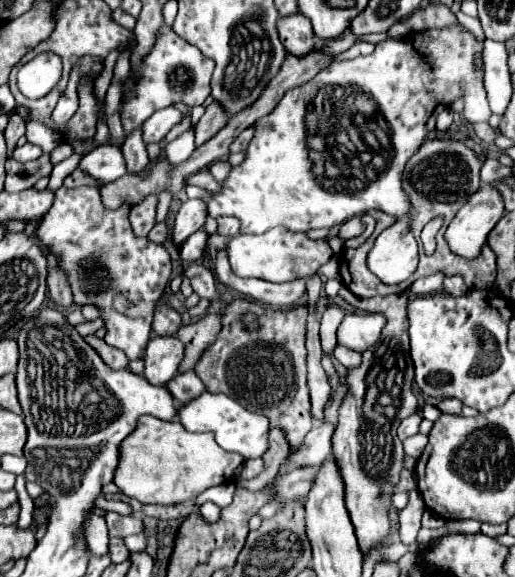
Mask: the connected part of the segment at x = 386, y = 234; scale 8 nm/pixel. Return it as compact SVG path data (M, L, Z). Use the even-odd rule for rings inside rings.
M461 25L457 27L445 27L445 29L431 29L427 33L415 33L415 37L407 37L407 39L401 39L401 41L383 41L377 45L375 53L373 55L367 55L367 57L355 57L355 59L345 59L345 61L333 61L329 67L321 69L309 83L301 85L301 87L295 87L295 89L289 89L283 99L277 103L277 107L255 121L255 135L245 151L245 159L241 165L237 167L231 167L229 171L229 177L225 179L225 185L223 185L223 191L219 195L213 195L211 203L208 203L208 214L211 217L219 217L219 215L231 215L231 217L237 217L241 221L241 233L265 233L267 229L271 227L287 227L289 231L311 231L311 229L331 229L335 225L341 225L343 221L359 215L359 213L365 213L367 209L381 209L383 213L389 213L389 215L395 215L397 217L397 223L389 229L385 229L377 239L375 239L375 245L367 257L367 265L369 269L385 283L385 285L399 285L403 283L407 277L411 277L417 269L417 241L413 239L411 231L409 231L409 223L407 223L407 211L409 211L409 201L407 201L407 195L403 193L401 189L401 175L403 175L403 169L405 169L405 163L407 159L421 147L423 143L423 137L433 131L435 127L435 117L433 117L433 111L435 111L435 105L437 105L437 97L449 105L451 101L455 101L457 97L463 97L465 99L465 111L469 113L469 121L489 121L491 113L489 113L489 105L487 105L487 97L485 97L485 89L483 89L483 73L481 71L475 71L475 55L481 53L483 45L475 41L475 37ZM353 113L359 113L359 115L365 115L365 125L363 129L357 127L353 123Z

